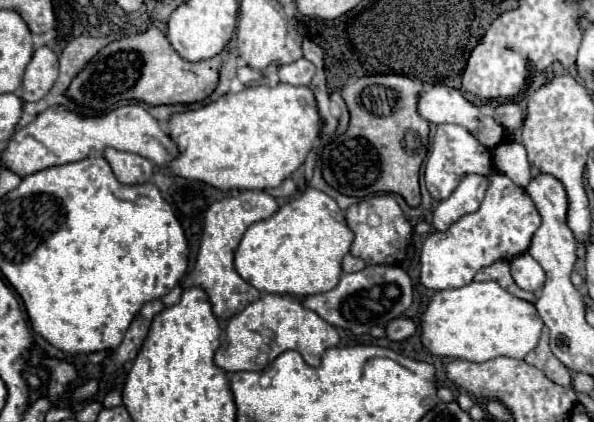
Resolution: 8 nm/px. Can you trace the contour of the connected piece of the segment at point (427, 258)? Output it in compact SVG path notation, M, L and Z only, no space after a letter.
M495 172L477 212L465 214L447 232L433 232L425 238L419 252L421 284L429 290L447 290L473 282L479 268L497 260L513 260L525 252L539 224L541 216L529 194L521 186L515 186L507 176Z

